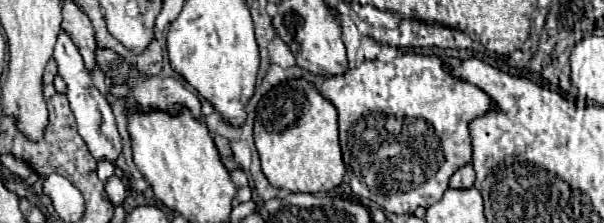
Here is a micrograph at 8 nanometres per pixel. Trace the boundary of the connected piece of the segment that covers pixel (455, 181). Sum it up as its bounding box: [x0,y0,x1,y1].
[449,164,475,188]

